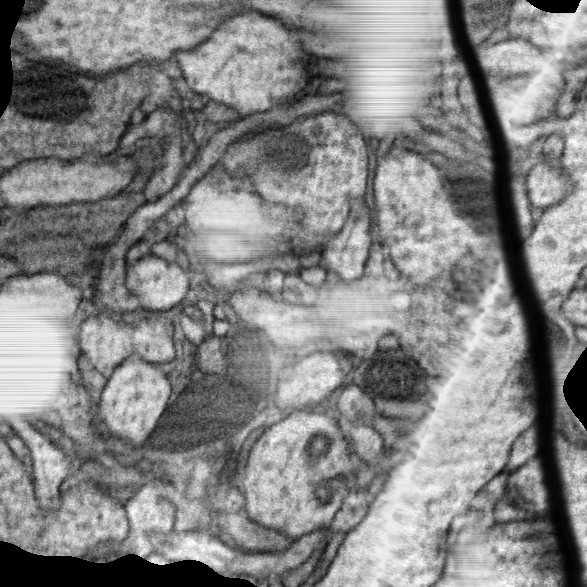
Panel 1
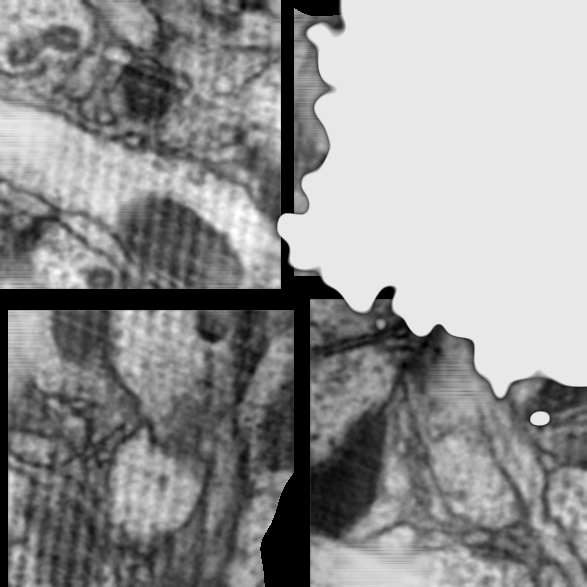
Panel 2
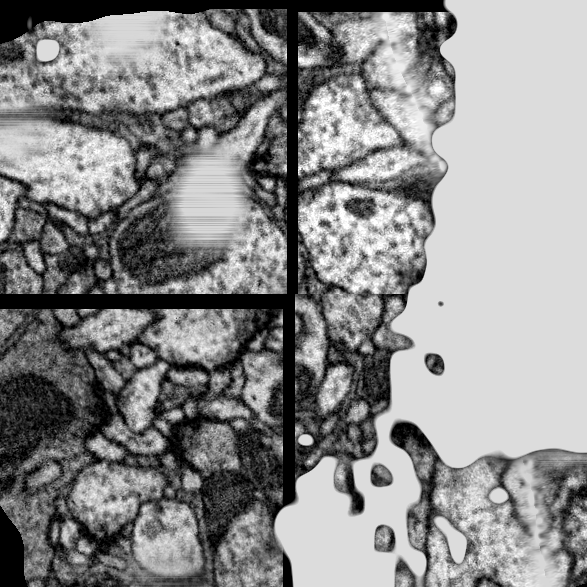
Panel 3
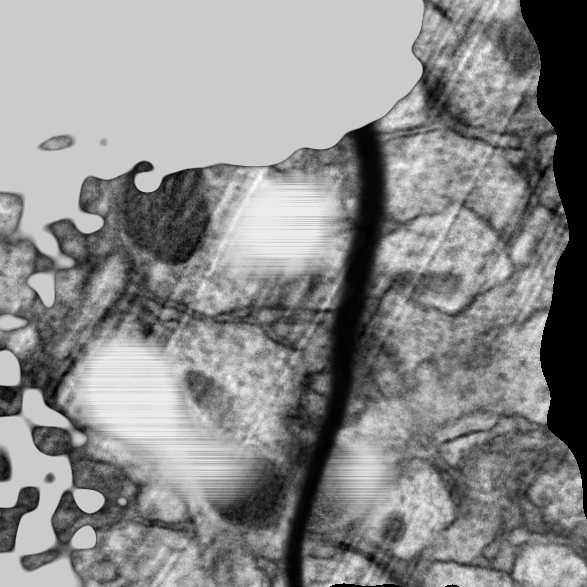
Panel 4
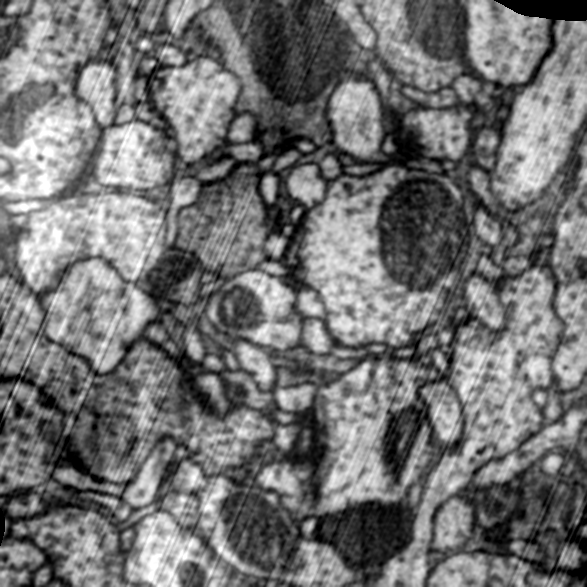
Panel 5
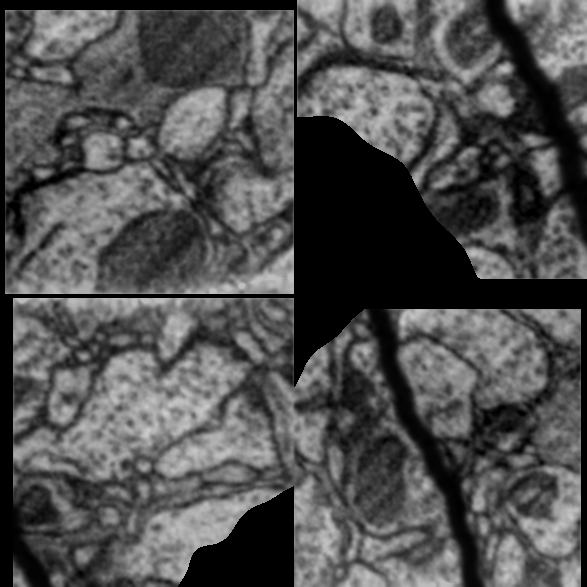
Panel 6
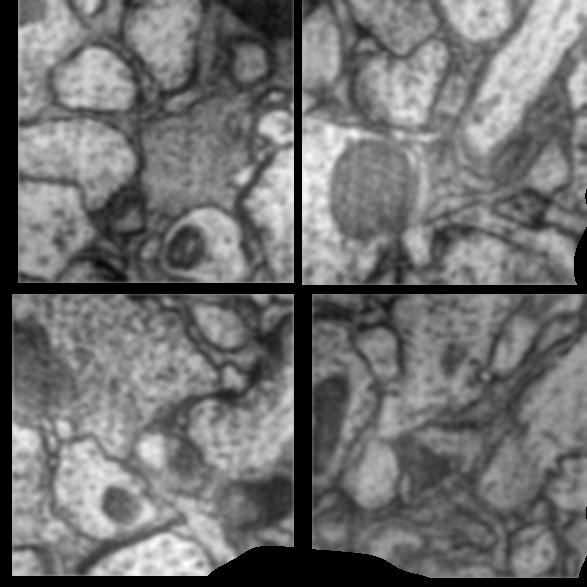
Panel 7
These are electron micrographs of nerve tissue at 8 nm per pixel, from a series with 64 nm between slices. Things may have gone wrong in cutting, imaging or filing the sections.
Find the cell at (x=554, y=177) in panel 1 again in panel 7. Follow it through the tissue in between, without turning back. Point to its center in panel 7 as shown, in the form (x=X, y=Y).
(x=371, y=484)

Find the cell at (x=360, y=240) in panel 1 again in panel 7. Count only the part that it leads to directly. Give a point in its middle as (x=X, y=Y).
(x=206, y=246)

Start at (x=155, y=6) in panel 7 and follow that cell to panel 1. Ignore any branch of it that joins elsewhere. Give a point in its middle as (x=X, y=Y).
(x=106, y=341)

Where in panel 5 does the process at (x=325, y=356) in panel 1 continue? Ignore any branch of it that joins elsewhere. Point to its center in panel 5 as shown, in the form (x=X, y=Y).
(x=254, y=360)

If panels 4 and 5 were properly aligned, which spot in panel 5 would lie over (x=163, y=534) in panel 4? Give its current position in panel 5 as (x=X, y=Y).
(x=454, y=560)

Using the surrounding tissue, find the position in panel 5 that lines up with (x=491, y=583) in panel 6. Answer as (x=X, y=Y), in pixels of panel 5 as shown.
(x=265, y=400)

